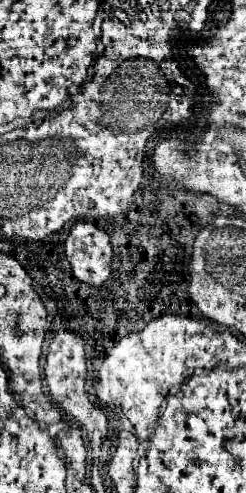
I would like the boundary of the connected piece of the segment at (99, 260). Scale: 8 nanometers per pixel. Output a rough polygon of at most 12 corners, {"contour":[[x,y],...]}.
{"contour":[[76,222],[66,240],[74,276],[104,285],[112,272],[110,238]]}

